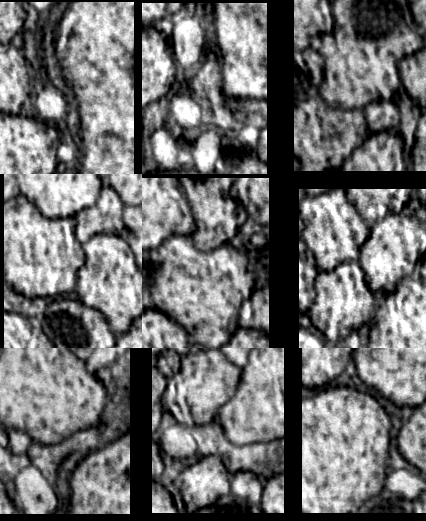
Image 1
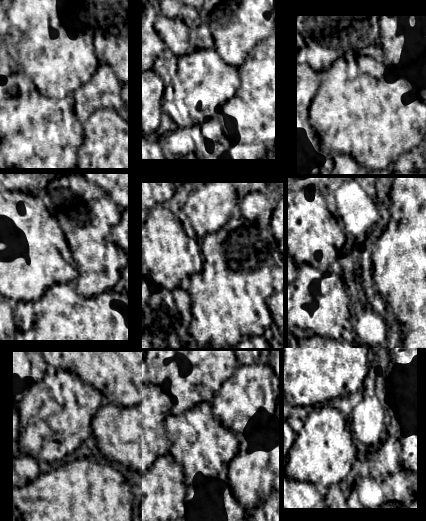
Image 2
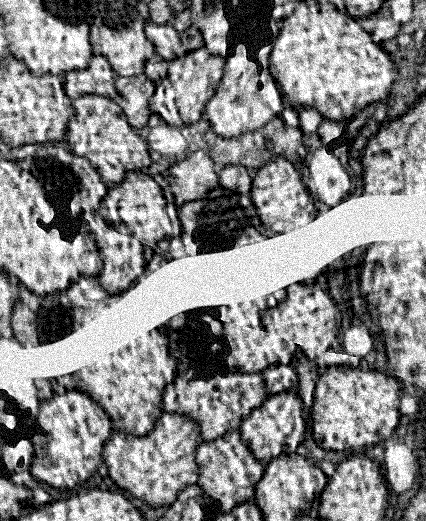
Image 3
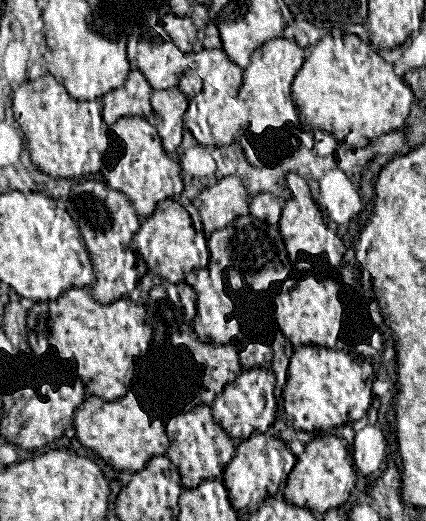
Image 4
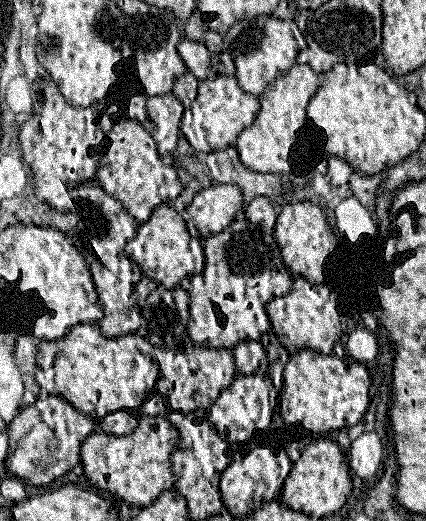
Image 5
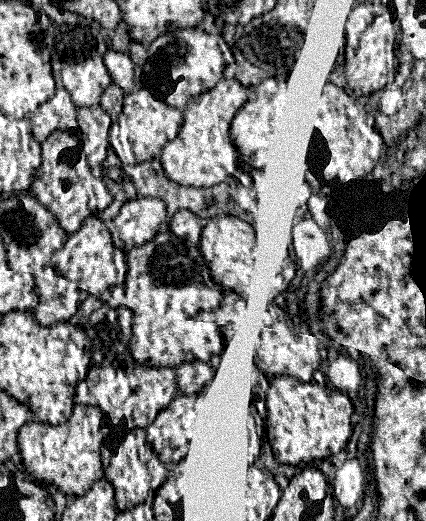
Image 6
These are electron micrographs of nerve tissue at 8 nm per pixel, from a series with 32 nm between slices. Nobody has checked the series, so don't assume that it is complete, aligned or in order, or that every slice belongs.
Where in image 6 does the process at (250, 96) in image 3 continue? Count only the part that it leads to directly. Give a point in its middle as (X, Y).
(202, 155)

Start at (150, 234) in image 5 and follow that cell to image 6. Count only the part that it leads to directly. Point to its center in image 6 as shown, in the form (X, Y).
(92, 262)

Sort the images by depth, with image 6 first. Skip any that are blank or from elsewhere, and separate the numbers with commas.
6, 5, 2, 4, 1, 3

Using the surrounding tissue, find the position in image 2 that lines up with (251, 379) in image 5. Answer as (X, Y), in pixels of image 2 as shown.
(252, 368)

